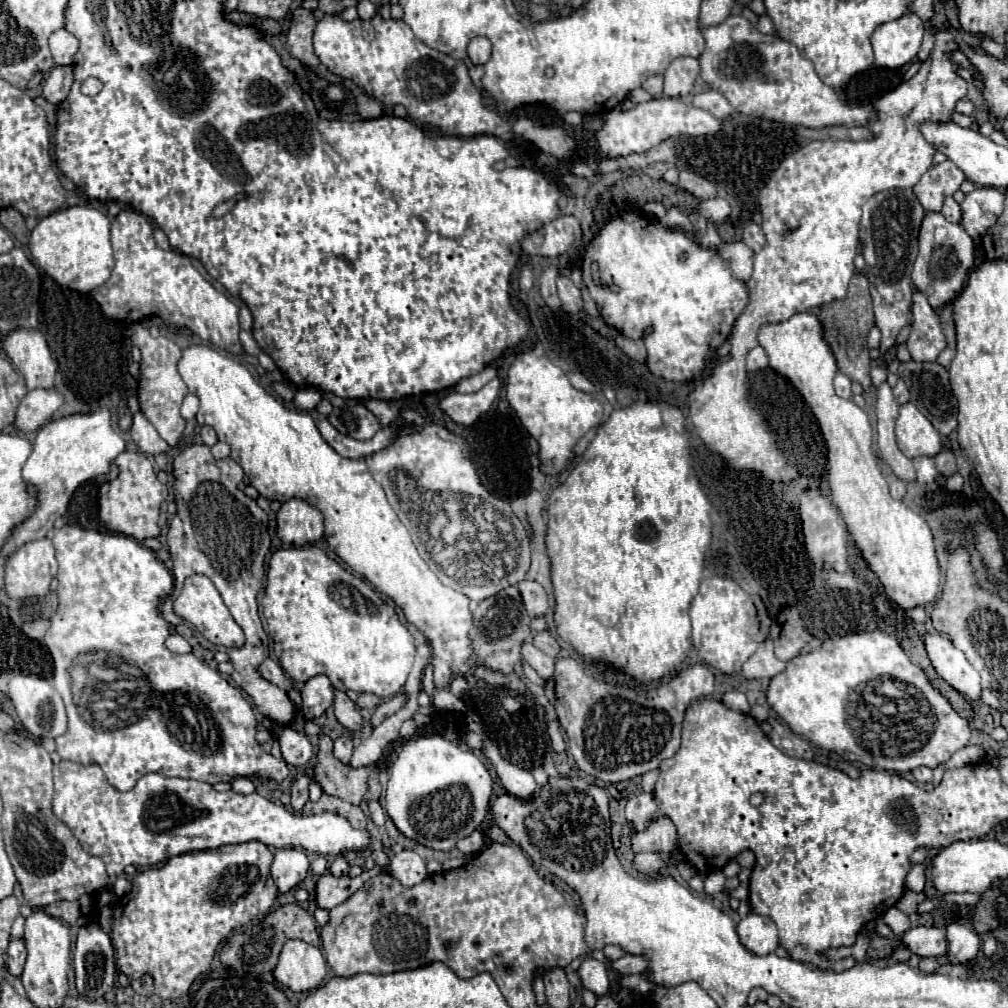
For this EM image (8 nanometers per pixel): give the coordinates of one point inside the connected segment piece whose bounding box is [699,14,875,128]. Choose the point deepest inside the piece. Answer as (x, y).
(761, 75)

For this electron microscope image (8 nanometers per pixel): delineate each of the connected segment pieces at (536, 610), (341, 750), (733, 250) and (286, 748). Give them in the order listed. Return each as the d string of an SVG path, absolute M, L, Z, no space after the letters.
M523 580L519 584L519 590L521 590L521 596L523 596L523 604L529 612L531 618L537 618L537 616L545 616L547 608L549 608L549 602L547 602L547 592L543 590L541 584L537 582L527 582Z
M341 736L335 740L335 748L333 748L335 756L343 762L343 764L349 764L351 760L351 752L353 752L353 742L349 736Z
M733 242L733 244L721 244L719 246L719 256L729 262L733 276L741 280L749 280L753 272L753 252L743 244L743 242Z
M289 726L281 730L279 744L281 744L281 752L283 752L285 762L291 766L305 766L315 754L315 748L311 746L309 738Z

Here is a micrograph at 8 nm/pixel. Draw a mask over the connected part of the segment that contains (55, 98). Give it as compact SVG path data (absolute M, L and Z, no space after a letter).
M55 66L43 82L43 96L51 104L59 104L67 98L73 84L73 66Z

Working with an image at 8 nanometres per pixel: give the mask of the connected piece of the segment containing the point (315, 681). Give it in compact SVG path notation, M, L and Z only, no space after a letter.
M317 674L309 678L301 690L301 696L303 696L301 714L305 716L305 720L319 718L333 704L331 680L325 674Z

